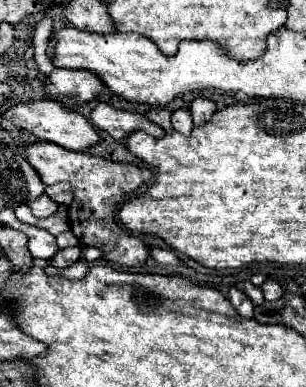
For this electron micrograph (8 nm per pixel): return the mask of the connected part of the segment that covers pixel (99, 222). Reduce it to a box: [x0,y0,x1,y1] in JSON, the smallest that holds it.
[26,142,152,268]

